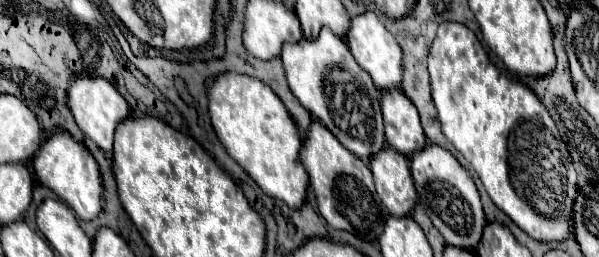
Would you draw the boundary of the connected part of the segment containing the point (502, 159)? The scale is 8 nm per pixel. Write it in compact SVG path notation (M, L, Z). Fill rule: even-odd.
M446 21L438 25L436 39L430 45L428 71L432 77L432 99L438 109L442 133L474 167L494 205L536 241L568 239L574 229L572 205L578 195L578 175L556 123L536 93L502 75L488 59L476 35L462 23Z

